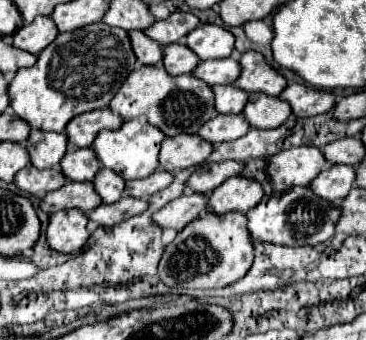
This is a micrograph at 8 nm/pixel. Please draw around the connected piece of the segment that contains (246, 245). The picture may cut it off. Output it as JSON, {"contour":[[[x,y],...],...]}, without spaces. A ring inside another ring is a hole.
{"contour":[[[205,213],[191,221],[165,247],[159,261],[159,279],[175,289],[221,289],[249,271],[253,263],[253,245],[245,229],[243,213]]]}

